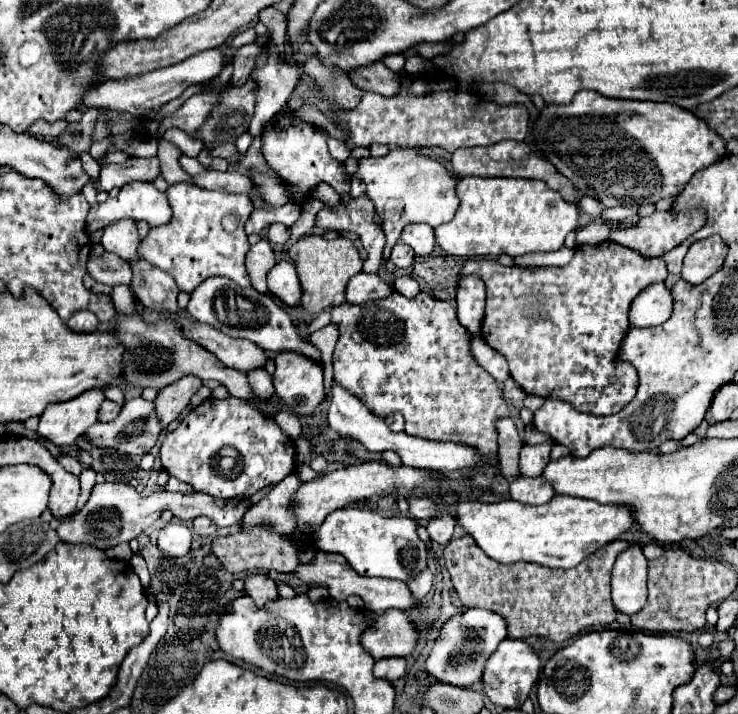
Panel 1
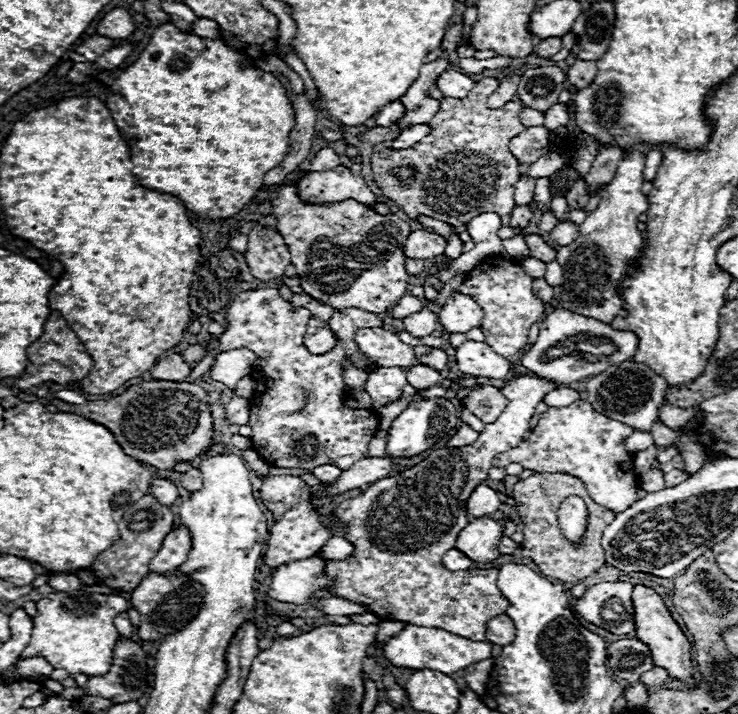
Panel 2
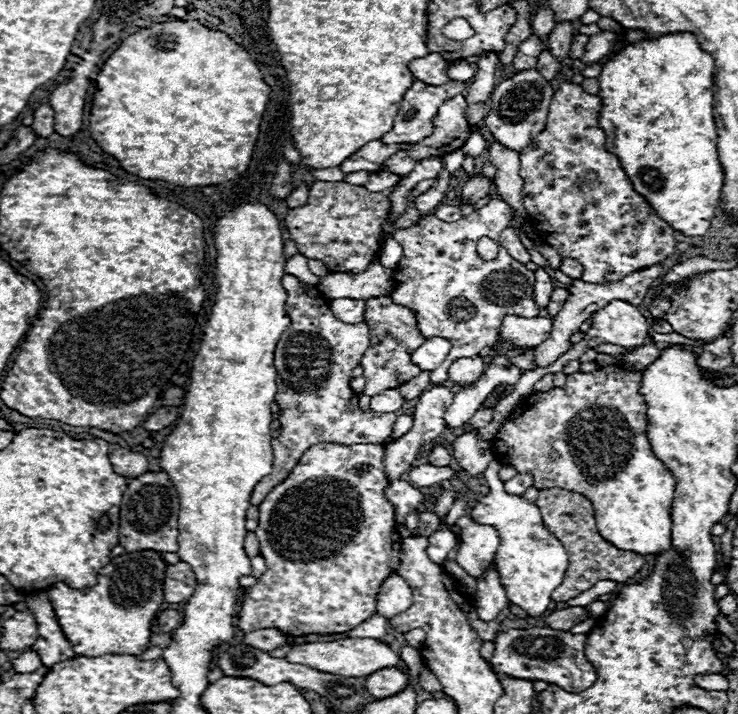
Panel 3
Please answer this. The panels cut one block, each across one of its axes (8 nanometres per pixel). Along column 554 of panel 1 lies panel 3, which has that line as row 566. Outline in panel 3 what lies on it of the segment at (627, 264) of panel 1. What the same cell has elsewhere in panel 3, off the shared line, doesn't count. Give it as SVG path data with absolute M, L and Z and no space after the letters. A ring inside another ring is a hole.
M320 442L308 448L292 474L258 506L260 524L256 536L268 570L254 586L244 588L236 626L242 632L276 628L290 636L342 634L376 614L378 588L400 566L402 544L402 538L396 532L394 506L384 496L386 486L384 446L380 444L338 446ZM360 464L368 464L370 472L356 476L354 468Z

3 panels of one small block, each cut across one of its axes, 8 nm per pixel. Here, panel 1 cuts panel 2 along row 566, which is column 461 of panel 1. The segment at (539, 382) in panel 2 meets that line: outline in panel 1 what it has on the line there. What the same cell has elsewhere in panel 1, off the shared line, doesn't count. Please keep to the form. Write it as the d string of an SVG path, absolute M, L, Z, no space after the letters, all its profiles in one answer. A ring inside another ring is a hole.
M394 292L382 300L368 300L362 304L340 304L330 312L332 324L340 328L340 336L334 348L334 380L354 392L372 414L386 418L388 414L400 412L406 418L404 432L436 442L456 442L476 448L486 459L479 469L474 469L469 479L473 486L482 490L493 481L499 466L496 460L496 420L508 416L508 404L502 398L502 390L496 380L480 368L470 352L470 334L456 318L456 310L442 300L420 292L416 298L406 298Z

